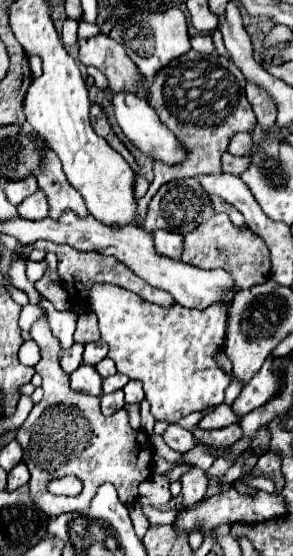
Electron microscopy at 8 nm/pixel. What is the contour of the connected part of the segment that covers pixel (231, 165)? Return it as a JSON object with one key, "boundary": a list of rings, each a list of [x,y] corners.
{"boundary":[[[225,153],[225,155],[223,155],[223,171],[225,171],[225,173],[235,173],[235,175],[239,177],[241,173],[247,171],[249,161],[251,161],[251,155],[233,157],[231,153]]]}

